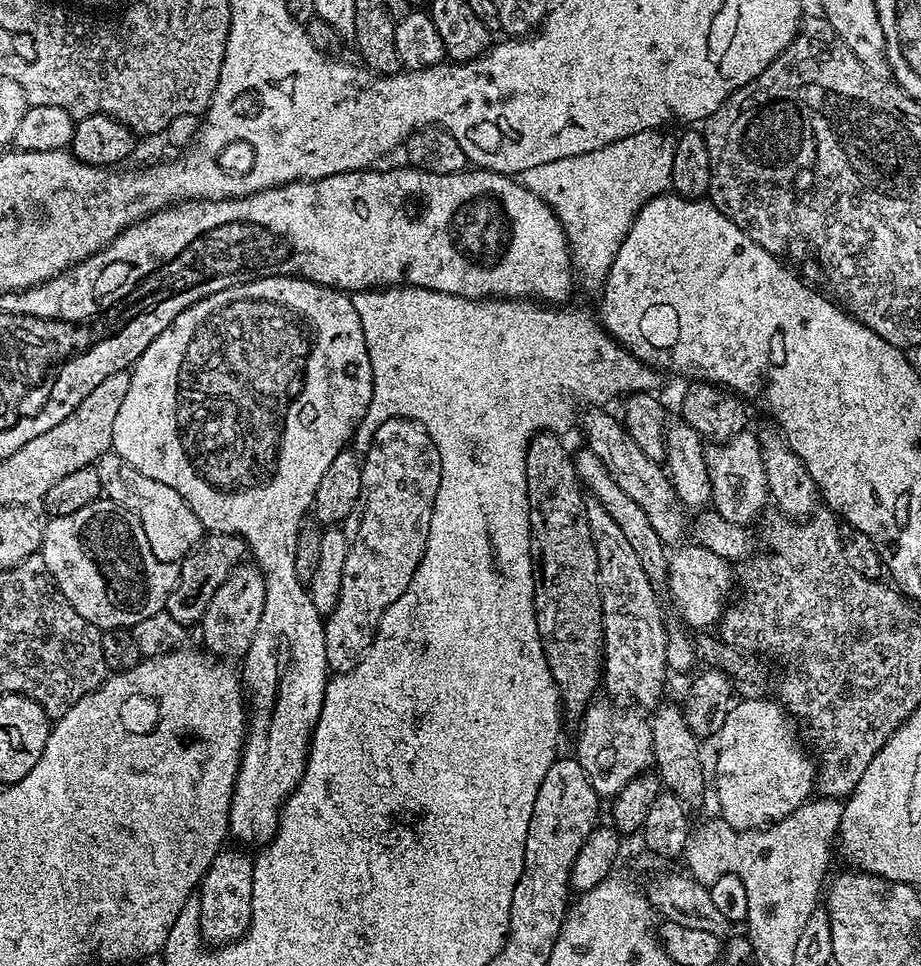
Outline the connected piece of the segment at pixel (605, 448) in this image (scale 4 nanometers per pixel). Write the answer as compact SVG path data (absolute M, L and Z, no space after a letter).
M592 406L588 408L589 412L585 416L583 413L582 424L584 420L584 432L588 435L587 451L598 454L606 470L610 470L614 482L618 482L618 487L633 502L638 502L638 506L642 506L650 526L654 526L654 534L658 534L658 538L663 540L665 545L672 546L683 541L690 520L684 517L686 509L676 499L676 491L668 478L667 471L657 461L648 460L646 454L642 454L642 449L638 447L638 442L634 442L634 438L630 438L630 434L624 431L623 423L602 409L600 406Z

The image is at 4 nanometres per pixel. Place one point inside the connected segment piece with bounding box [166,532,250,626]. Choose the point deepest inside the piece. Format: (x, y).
(205, 568)

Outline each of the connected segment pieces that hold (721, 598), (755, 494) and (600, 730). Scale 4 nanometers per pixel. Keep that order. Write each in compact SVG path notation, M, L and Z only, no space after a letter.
M694 542L681 545L677 547L669 555L668 561L668 579L666 581L666 588L669 588L670 594L674 600L674 604L681 616L685 620L683 623L687 625L689 629L692 628L704 628L700 630L708 630L711 626L719 625L720 618L723 615L724 609L727 607L728 602L725 601L732 586L732 570L731 563L727 560L722 559L718 554L714 554L706 547L702 547Z
M752 430L739 432L730 439L707 449L708 473L712 479L711 507L726 522L751 525L751 520L769 503L766 470L762 466L762 454L757 433Z
M603 699L589 704L584 711L580 733L576 736L574 759L584 767L590 786L594 786L596 793L602 798L611 798L620 793L622 786L626 786L633 776L640 776L653 767L652 735L649 721L645 717L643 720L639 711L628 706L615 708L611 699Z

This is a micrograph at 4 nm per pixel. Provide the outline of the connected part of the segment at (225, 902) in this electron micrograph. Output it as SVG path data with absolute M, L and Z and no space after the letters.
M221 850L210 862L198 889L198 903L200 906L200 934L209 945L219 946L239 940L248 931L252 921L252 861L253 857L243 856L240 852Z

